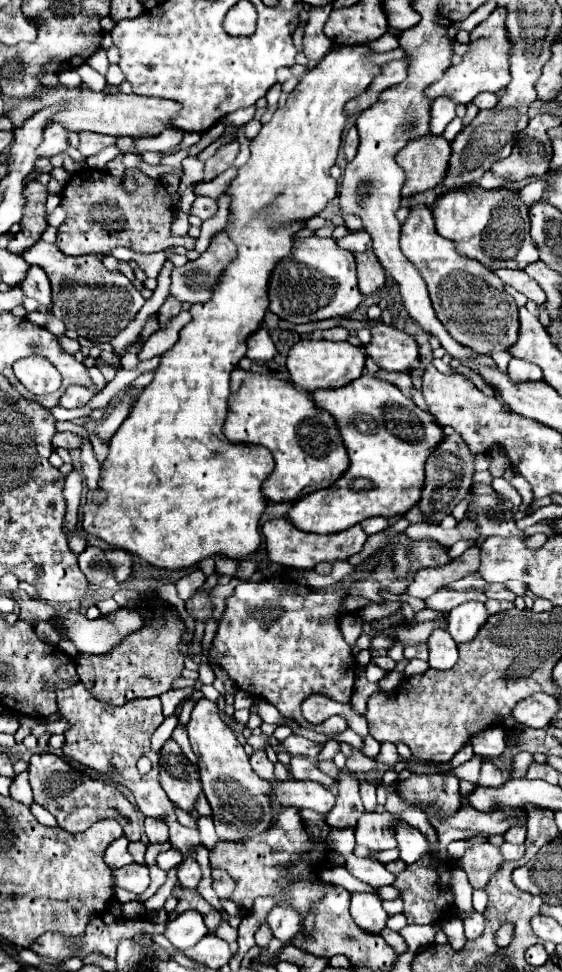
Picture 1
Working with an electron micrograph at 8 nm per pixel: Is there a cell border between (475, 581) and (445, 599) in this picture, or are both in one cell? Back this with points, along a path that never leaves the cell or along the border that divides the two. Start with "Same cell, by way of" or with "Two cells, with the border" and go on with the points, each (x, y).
Two cells, with the border (447, 589), (452, 589), (455, 591), (484, 591)

